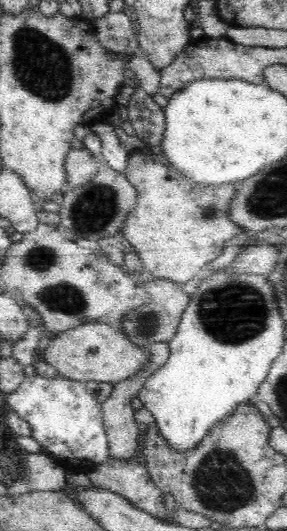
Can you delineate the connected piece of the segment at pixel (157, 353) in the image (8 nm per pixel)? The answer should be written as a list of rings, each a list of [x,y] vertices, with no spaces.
[[[155,342],[148,347],[150,351],[150,360],[144,368],[140,368],[140,372],[128,380],[122,380],[113,385],[112,392],[108,395],[106,400],[101,402],[101,411],[103,414],[103,425],[106,429],[106,436],[108,441],[108,448],[110,456],[122,460],[130,460],[139,449],[139,442],[137,438],[139,435],[139,426],[135,419],[132,409],[132,398],[136,397],[144,386],[145,380],[157,369],[168,360],[170,354],[170,345],[168,343]]]

